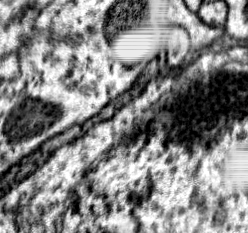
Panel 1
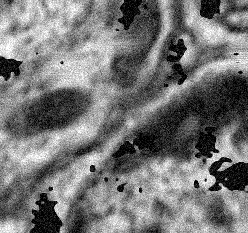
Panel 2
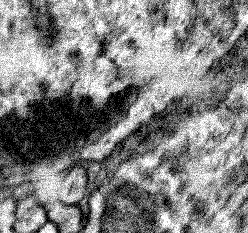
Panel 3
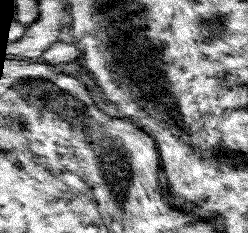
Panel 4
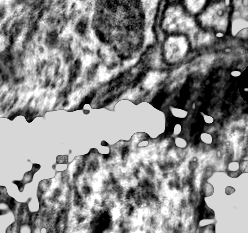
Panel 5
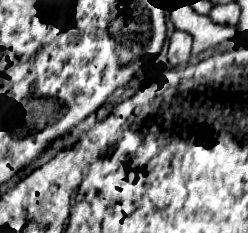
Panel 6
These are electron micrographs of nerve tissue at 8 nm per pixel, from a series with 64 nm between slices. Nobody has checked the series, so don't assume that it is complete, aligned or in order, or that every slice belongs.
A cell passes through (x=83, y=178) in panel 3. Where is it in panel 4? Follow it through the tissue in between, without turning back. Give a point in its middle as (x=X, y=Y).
(x=59, y=52)

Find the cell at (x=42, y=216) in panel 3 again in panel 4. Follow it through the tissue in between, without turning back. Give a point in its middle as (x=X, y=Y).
(x=28, y=10)

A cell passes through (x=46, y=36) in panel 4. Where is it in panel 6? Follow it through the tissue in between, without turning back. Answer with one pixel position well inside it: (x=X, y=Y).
(x=206, y=34)

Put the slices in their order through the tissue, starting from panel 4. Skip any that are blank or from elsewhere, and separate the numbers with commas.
4, 2, 6, 1, 5, 3

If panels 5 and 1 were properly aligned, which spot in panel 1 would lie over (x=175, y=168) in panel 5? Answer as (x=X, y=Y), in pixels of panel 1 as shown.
(x=179, y=168)

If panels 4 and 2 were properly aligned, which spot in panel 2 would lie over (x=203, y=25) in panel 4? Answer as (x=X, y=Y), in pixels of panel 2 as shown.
(x=216, y=202)

